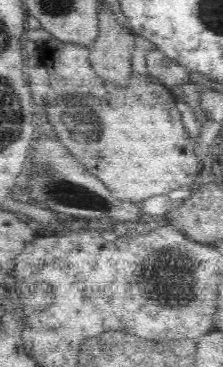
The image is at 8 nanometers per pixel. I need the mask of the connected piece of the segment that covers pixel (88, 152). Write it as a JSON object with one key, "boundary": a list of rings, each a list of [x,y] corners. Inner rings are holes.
{"boundary":[[[132,72],[124,88],[109,87],[104,98],[88,94],[68,94],[63,98],[54,98],[56,102],[49,103],[46,107],[46,128],[50,120],[50,128],[56,130],[60,142],[68,148],[68,152],[81,162],[90,174],[102,180],[118,200],[139,203],[158,194],[168,194],[174,188],[197,183],[200,158],[194,154],[193,139],[180,122],[175,97],[170,89],[158,83],[150,74],[139,75]]]}

